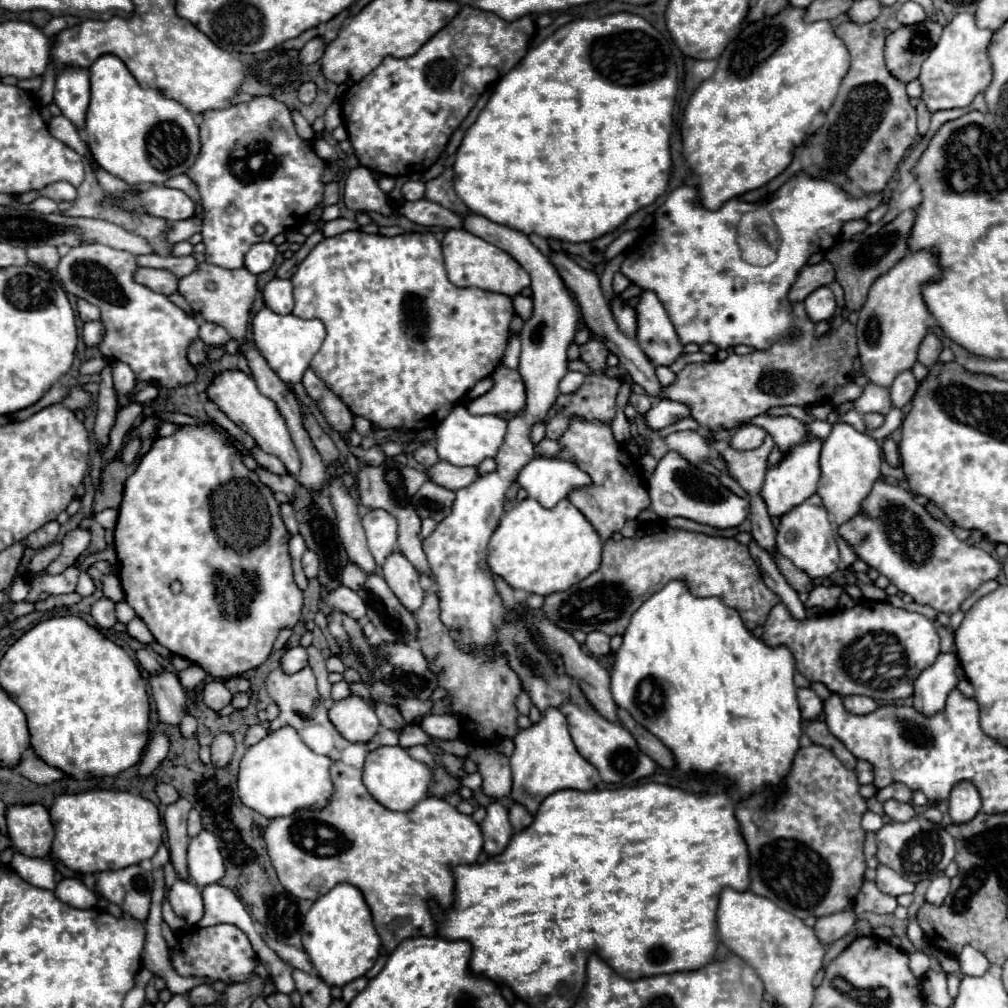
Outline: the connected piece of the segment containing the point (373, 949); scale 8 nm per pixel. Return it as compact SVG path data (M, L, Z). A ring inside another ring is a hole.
M337 884L331 892L321 896L305 916L303 948L315 966L315 972L329 986L343 988L345 984L365 976L379 956L379 936L371 922L371 912L363 894L351 884Z

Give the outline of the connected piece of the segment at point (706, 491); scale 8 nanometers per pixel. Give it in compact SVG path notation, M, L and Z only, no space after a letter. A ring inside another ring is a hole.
M669 452L659 460L647 486L651 496L651 510L665 520L681 516L701 524L709 524L713 528L733 528L739 526L749 516L751 504L747 498L739 498L731 490L723 488L715 476L705 474L697 468L693 470L693 466L675 452Z

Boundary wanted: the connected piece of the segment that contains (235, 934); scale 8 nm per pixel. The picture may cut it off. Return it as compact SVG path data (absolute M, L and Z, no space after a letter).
M217 924L213 928L197 926L177 934L177 946L171 952L171 964L179 976L211 978L213 982L221 980L225 984L239 984L253 980L257 954L245 932L241 932L233 924Z

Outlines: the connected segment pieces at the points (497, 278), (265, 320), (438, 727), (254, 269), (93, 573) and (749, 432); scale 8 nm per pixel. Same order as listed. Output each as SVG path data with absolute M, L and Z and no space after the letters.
M463 228L447 230L441 244L443 244L445 270L447 270L449 280L455 286L481 288L481 290L489 290L489 292L501 292L507 296L517 296L523 288L527 288L531 284L529 274L505 250L473 236L471 232L467 232Z
M261 308L255 314L255 318L251 322L251 330L253 330L253 340L255 340L257 350L267 360L269 368L285 384L301 382L301 376L309 368L311 358L321 348L323 338L325 338L325 326L319 320L301 320L301 318L293 316L293 314L281 316L281 314L271 312L269 308Z
M427 714L421 728L437 740L455 740L461 734L461 718L457 714Z
M257 242L245 254L245 268L251 274L267 272L273 266L275 256L277 256L277 246L273 242Z
M94 566L89 567L87 574L95 580L99 580L103 585L104 595L115 603L124 600L124 593L119 577L113 574L104 575Z
M745 424L745 426L739 426L731 432L731 438L729 438L729 446L737 452L745 452L745 450L753 450L753 448L759 448L763 444L763 438L767 436L767 432L759 426L753 426L753 424Z

